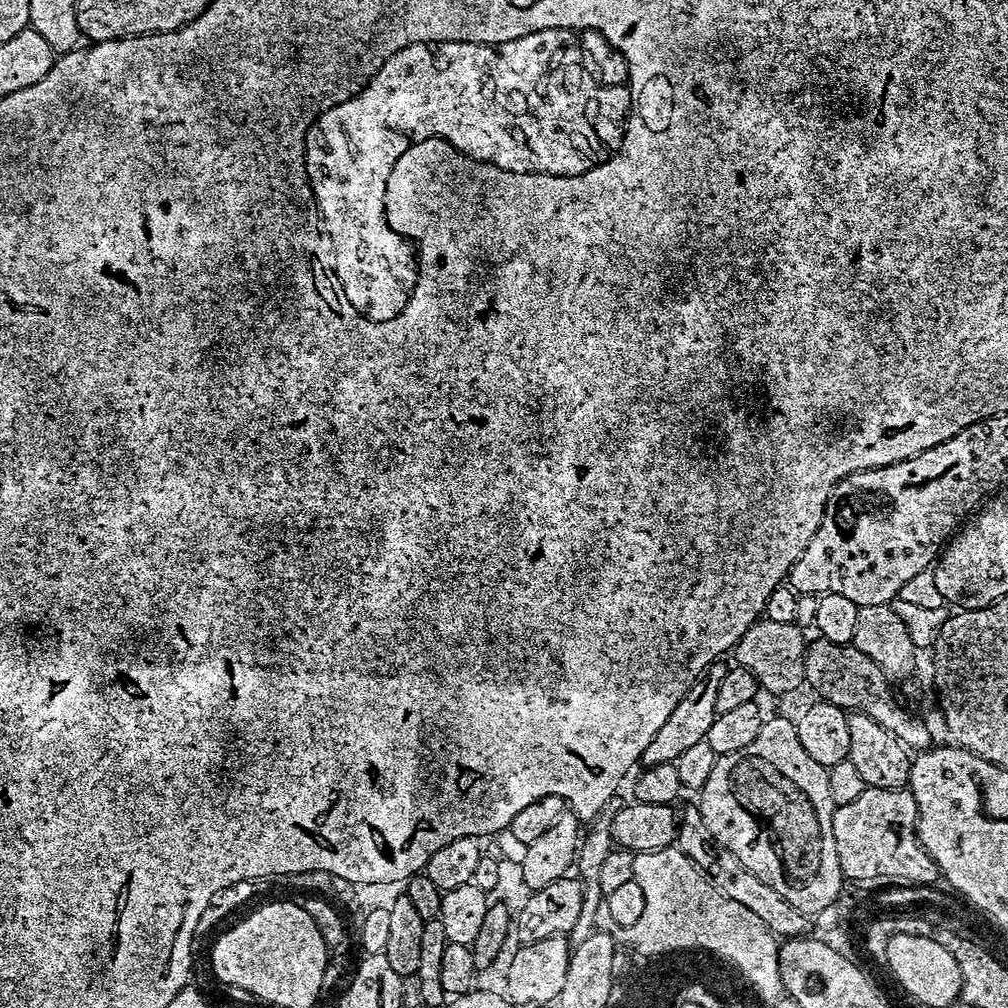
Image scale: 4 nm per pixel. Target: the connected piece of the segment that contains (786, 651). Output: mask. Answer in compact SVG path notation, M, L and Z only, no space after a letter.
M763 618L756 621L742 634L734 649L735 663L741 668L750 670L766 693L773 692L776 696L784 696L795 690L804 679L804 654L806 651L805 629L799 624L790 622L770 622Z

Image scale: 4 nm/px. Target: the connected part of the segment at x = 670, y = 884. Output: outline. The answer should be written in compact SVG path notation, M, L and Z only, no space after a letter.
M675 846L653 852L637 852L631 860L631 879L636 880L638 886L642 886L642 894L646 898L646 910L642 910L642 918L638 918L634 929L634 935L643 952L656 952L659 949L672 948L673 945L708 944L708 948L716 948L716 952L731 956L744 972L749 973L757 988L760 988L760 995L768 1000L780 999L781 985L776 982L771 984L764 977L764 972L773 971L774 968L774 937L771 932L764 929L762 921L754 913L746 910L746 906L738 906L738 902L730 902L730 898L720 893L692 865L690 858L686 858L686 854L682 854Z

